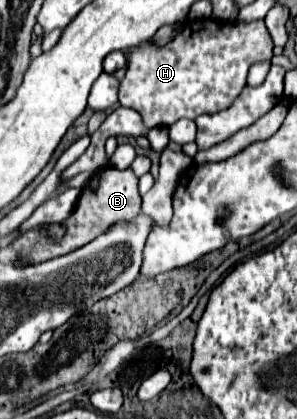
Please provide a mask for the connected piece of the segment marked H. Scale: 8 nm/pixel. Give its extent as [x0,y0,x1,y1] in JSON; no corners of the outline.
[118,20,272,126]

